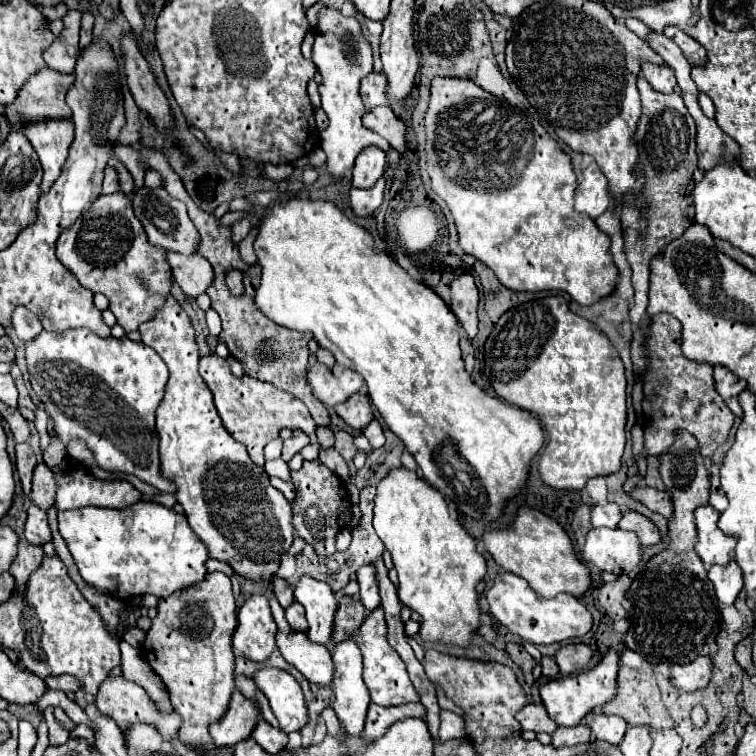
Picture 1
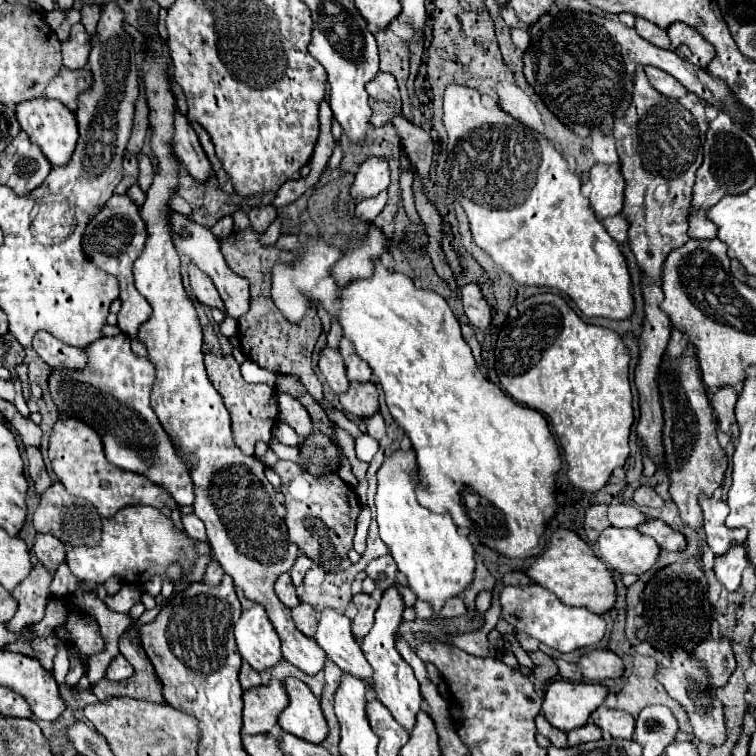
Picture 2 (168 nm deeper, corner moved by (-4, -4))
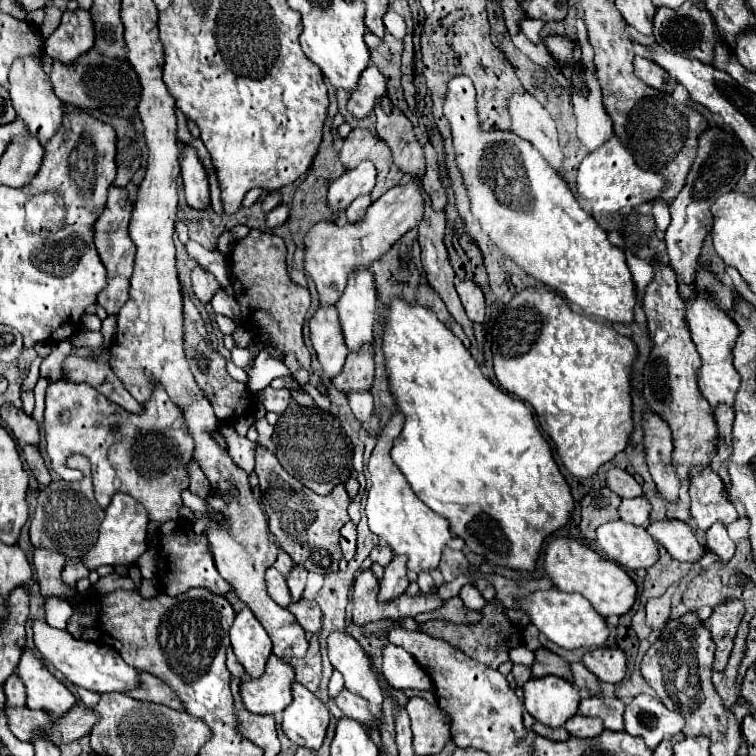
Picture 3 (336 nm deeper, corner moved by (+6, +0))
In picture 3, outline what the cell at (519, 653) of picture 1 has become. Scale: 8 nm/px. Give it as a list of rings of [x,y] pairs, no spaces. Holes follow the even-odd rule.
[[[538,648],[534,652],[536,660],[532,664],[532,676],[534,678],[542,678],[542,676],[558,676],[558,678],[564,678],[568,682],[572,682],[572,674],[568,672],[568,662],[562,660],[558,654],[546,650],[546,648]]]

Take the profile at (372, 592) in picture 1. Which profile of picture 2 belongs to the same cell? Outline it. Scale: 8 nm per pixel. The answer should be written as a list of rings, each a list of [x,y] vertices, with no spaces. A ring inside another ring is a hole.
[[[386,554],[382,558],[372,560],[366,568],[366,574],[378,584],[380,590],[386,590],[396,582],[396,562],[390,554]]]

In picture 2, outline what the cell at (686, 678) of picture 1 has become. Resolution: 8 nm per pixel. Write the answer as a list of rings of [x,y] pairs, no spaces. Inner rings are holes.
[[[708,636],[702,644],[698,644],[694,656],[698,656],[698,660],[704,662],[712,686],[724,686],[736,668],[732,642],[724,636]]]

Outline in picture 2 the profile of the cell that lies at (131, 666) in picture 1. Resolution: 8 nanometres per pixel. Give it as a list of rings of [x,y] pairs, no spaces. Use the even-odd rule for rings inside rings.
[[[114,658],[106,670],[105,678],[110,682],[122,682],[133,674],[134,668],[126,658]]]

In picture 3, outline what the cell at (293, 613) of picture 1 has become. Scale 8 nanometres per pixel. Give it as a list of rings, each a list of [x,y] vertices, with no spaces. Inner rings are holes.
[[[302,598],[302,600],[294,602],[294,604],[290,604],[288,610],[296,616],[296,620],[304,628],[304,632],[316,634],[320,630],[320,626],[322,626],[322,612],[320,612],[320,608],[318,608],[318,604],[314,600]]]

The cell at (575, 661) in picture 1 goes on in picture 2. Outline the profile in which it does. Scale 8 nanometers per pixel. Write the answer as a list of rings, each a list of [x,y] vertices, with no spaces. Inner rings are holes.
[[[592,650],[584,654],[578,662],[578,668],[582,670],[584,678],[590,682],[616,680],[624,674],[624,664],[620,656],[616,656],[610,650]]]

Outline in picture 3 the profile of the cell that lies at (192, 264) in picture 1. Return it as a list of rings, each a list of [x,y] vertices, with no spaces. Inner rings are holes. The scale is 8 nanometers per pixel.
[[[196,266],[196,268],[192,270],[190,280],[192,280],[192,290],[194,290],[194,294],[198,296],[198,300],[200,300],[202,304],[208,304],[210,298],[212,298],[212,292],[214,292],[216,288],[220,288],[218,280],[216,280],[208,270],[204,270],[202,266]]]

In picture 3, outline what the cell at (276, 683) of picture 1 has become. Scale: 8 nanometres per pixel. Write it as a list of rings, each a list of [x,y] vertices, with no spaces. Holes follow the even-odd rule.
[[[292,684],[292,704],[282,712],[282,730],[298,746],[318,750],[330,722],[328,708],[302,684]]]

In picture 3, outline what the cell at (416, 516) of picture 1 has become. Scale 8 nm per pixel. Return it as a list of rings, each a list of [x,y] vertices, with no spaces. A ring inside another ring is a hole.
[[[396,414],[388,422],[388,426],[382,430],[382,434],[376,442],[376,448],[368,460],[368,472],[370,472],[370,480],[372,480],[372,486],[366,494],[368,526],[376,536],[380,536],[392,548],[394,556],[408,558],[408,562],[406,562],[408,570],[412,570],[416,574],[422,574],[422,572],[430,574],[432,570],[438,568],[442,550],[450,542],[452,534],[448,528],[448,520],[434,514],[426,504],[416,500],[416,494],[408,488],[408,482],[404,480],[404,476],[400,476],[398,468],[392,464],[390,450],[392,450],[396,436],[400,434],[400,430],[402,430],[402,416]]]

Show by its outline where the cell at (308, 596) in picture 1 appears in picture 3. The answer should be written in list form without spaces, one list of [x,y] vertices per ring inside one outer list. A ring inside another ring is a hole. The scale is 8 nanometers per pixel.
[[[334,630],[328,636],[326,642],[328,642],[328,646],[326,646],[328,658],[330,658],[332,666],[344,676],[344,686],[350,692],[366,698],[370,702],[372,712],[380,714],[382,712],[384,694],[382,694],[380,686],[376,684],[376,680],[372,680],[368,654],[346,632]]]

